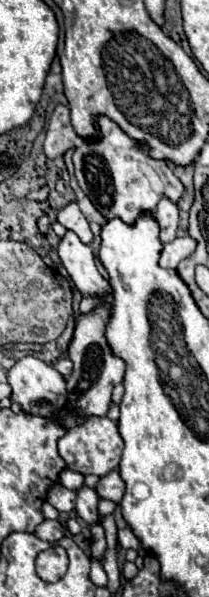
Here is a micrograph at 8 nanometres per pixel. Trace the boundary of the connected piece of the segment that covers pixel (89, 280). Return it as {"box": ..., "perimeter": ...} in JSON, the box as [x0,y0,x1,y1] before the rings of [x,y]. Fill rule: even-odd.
{"box":[59,230,109,296],"perimeter":[[[67,230],[67,234],[59,242],[59,258],[67,268],[71,280],[83,296],[103,294],[109,290],[109,282],[99,274],[93,258],[91,246],[83,244],[75,232]]]}

